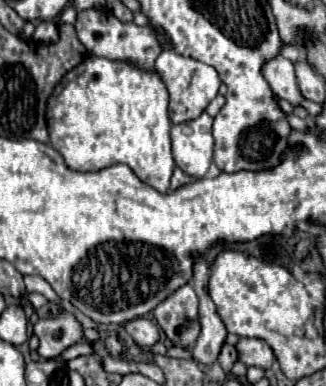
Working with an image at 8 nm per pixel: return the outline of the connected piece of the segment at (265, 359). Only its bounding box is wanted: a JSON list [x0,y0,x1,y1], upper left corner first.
[236,338,276,370]

